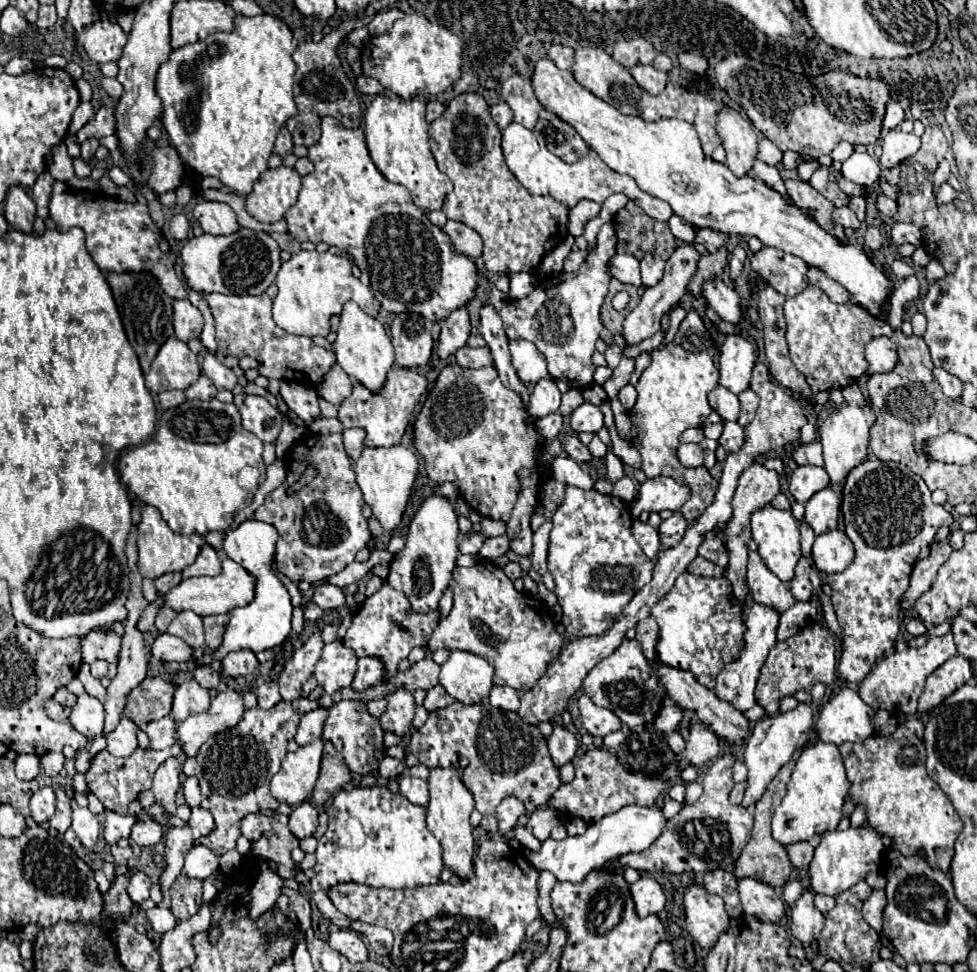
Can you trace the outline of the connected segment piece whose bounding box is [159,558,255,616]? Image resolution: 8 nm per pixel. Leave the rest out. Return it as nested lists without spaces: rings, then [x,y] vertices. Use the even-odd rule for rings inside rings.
[[[223,558],[223,570],[219,576],[201,576],[201,578],[187,578],[167,594],[159,594],[163,598],[163,606],[175,610],[175,612],[185,612],[193,610],[199,616],[209,616],[209,614],[225,614],[237,606],[249,604],[253,600],[255,590],[255,578],[245,572],[239,564],[233,560]]]

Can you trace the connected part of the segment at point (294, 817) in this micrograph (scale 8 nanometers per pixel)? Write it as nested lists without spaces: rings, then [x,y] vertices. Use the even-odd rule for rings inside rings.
[[[303,802],[289,814],[289,828],[297,838],[311,836],[317,828],[317,810],[313,804]]]

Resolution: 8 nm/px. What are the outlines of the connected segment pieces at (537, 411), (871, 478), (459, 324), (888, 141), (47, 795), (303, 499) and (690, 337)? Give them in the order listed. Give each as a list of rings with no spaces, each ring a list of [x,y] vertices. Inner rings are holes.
[[[551,378],[539,380],[531,394],[531,414],[535,418],[543,418],[551,412],[557,412],[559,404],[561,404],[561,392],[557,384]]]
[[[867,460],[859,468],[853,468],[847,476],[843,488],[843,520],[845,532],[855,546],[855,560],[849,568],[839,574],[829,574],[825,582],[831,586],[831,604],[835,608],[837,620],[843,628],[843,654],[839,660],[839,674],[849,682],[859,682],[873,664],[889,654],[895,648],[895,640],[899,636],[899,622],[901,622],[901,598],[909,588],[909,576],[913,564],[917,562],[917,554],[921,546],[933,542],[937,530],[941,526],[951,526],[953,518],[943,508],[931,502],[931,490],[927,484],[915,476],[905,464],[897,462],[881,462],[881,460]]]
[[[457,308],[443,324],[441,338],[437,342],[437,356],[445,360],[451,354],[455,354],[459,348],[465,346],[469,332],[471,332],[471,324],[469,324],[467,308]]]
[[[893,128],[885,132],[881,146],[883,146],[883,154],[879,158],[881,168],[893,168],[919,150],[921,138],[917,138],[915,134],[905,134],[899,128]]]
[[[52,787],[39,788],[31,798],[31,818],[37,824],[47,822],[55,814],[55,792]]]
[[[327,434],[307,436],[295,442],[287,452],[287,464],[287,480],[265,498],[265,502],[255,510],[253,518],[275,524],[279,532],[275,564],[281,574],[285,574],[295,584],[301,580],[311,584],[321,582],[351,564],[355,554],[361,548],[367,548],[373,538],[369,524],[361,514],[365,500],[359,484],[355,482],[355,462],[345,452],[341,434]],[[307,464],[315,464],[315,468],[319,468],[319,476],[315,476],[307,488],[287,496],[287,486],[291,486],[301,476]]]
[[[691,310],[681,322],[675,338],[663,348],[651,350],[651,364],[645,368],[637,382],[637,402],[629,412],[632,422],[631,440],[643,458],[643,472],[647,478],[671,476],[681,484],[691,488],[691,500],[683,504],[683,516],[693,522],[701,516],[703,508],[711,504],[717,488],[717,480],[709,476],[706,468],[683,468],[677,460],[679,436],[687,428],[701,428],[705,418],[711,414],[707,394],[717,386],[719,370],[715,366],[717,346],[711,338],[711,332],[705,326],[705,320]]]

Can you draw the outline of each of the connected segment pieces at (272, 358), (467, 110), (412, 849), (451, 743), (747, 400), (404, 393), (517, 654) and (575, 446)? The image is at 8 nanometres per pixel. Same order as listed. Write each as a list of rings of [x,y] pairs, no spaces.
[[[205,294],[205,300],[211,308],[211,314],[215,318],[217,328],[217,344],[223,354],[231,354],[237,358],[251,356],[255,358],[259,366],[259,374],[265,378],[277,378],[277,380],[291,380],[291,382],[309,382],[319,384],[331,364],[335,362],[335,354],[331,350],[325,350],[317,344],[313,344],[307,336],[293,336],[283,332],[271,316],[273,300],[267,294],[261,296],[227,296],[227,294]]]
[[[473,92],[461,94],[461,96],[457,96],[457,98],[453,98],[453,100],[449,102],[447,110],[443,112],[443,116],[437,118],[437,120],[431,124],[429,138],[431,138],[431,152],[433,152],[433,156],[435,156],[435,162],[437,162],[439,170],[441,170],[443,174],[447,174],[449,180],[453,182],[453,192],[445,196],[443,212],[445,212],[447,218],[459,220],[459,222],[467,224],[469,228],[473,228],[475,232],[479,232],[479,236],[483,238],[483,262],[485,262],[487,270],[489,270],[489,272],[497,272],[497,274],[499,274],[499,272],[535,272],[535,270],[539,268],[541,260],[543,260],[553,248],[557,248],[557,246],[567,238],[567,234],[569,234],[569,232],[567,232],[567,212],[569,212],[569,208],[563,206],[561,202],[557,202],[557,200],[551,198],[551,196],[531,196],[531,194],[519,184],[519,180],[509,172],[509,168],[507,168],[507,164],[505,164],[505,160],[503,160],[503,152],[501,152],[501,132],[499,132],[499,128],[495,126],[495,122],[491,120],[487,102],[485,102],[479,94],[473,94]]]
[[[369,786],[369,788],[345,788],[339,790],[333,798],[333,804],[329,808],[329,828],[327,832],[319,838],[317,844],[317,864],[315,864],[315,878],[311,880],[313,888],[313,900],[321,914],[329,918],[335,926],[339,928],[349,928],[361,934],[371,948],[375,950],[377,956],[387,956],[393,948],[393,932],[387,928],[379,926],[365,926],[361,922],[349,922],[347,916],[343,916],[337,908],[333,908],[331,902],[327,902],[327,892],[331,886],[341,884],[341,882],[357,882],[357,884],[367,884],[367,886],[385,886],[385,888],[417,888],[417,886],[427,886],[427,884],[437,884],[439,874],[443,870],[441,862],[441,844],[439,840],[427,830],[425,824],[425,814],[427,810],[423,806],[411,804],[405,796],[389,792],[385,786]]]
[[[453,702],[447,708],[429,714],[423,728],[411,733],[409,751],[427,768],[447,766],[455,762],[453,756],[467,756],[469,766],[463,770],[463,782],[475,798],[475,808],[483,814],[481,830],[497,834],[497,806],[505,796],[519,796],[527,804],[527,814],[547,806],[553,792],[561,786],[559,768],[555,768],[547,740],[541,736],[537,726],[523,724],[515,712],[499,710],[489,704],[463,704]]]
[[[749,388],[747,392],[741,392],[739,394],[739,402],[741,402],[741,414],[739,414],[739,424],[741,426],[745,426],[745,424],[749,424],[751,420],[753,420],[753,416],[755,416],[755,410],[757,410],[757,406],[759,406],[759,398],[755,396],[755,392]]]
[[[395,366],[389,372],[387,384],[379,392],[367,392],[367,388],[355,384],[351,396],[345,398],[339,406],[339,420],[345,424],[345,428],[355,428],[355,426],[365,428],[367,430],[365,446],[383,446],[383,448],[395,446],[399,444],[401,436],[409,426],[413,410],[419,404],[419,398],[427,392],[427,384],[429,380],[423,374]]]
[[[477,562],[471,568],[455,568],[453,570],[453,580],[451,588],[455,594],[453,608],[449,616],[445,616],[439,626],[433,630],[427,648],[433,652],[437,648],[449,648],[449,650],[469,650],[473,654],[483,656],[491,666],[495,666],[495,676],[493,682],[501,686],[511,686],[517,692],[527,692],[531,690],[537,680],[543,676],[547,666],[557,660],[565,640],[555,632],[553,618],[543,602],[537,598],[531,598],[523,592],[517,592],[513,588],[513,582],[505,576],[505,572],[491,564],[491,562]]]
[[[571,434],[571,436],[565,438],[565,442],[563,442],[563,450],[567,452],[569,458],[573,458],[573,460],[577,460],[577,462],[589,462],[589,460],[593,458],[591,452],[587,450],[587,446],[581,444],[579,438],[577,438],[575,434]]]

